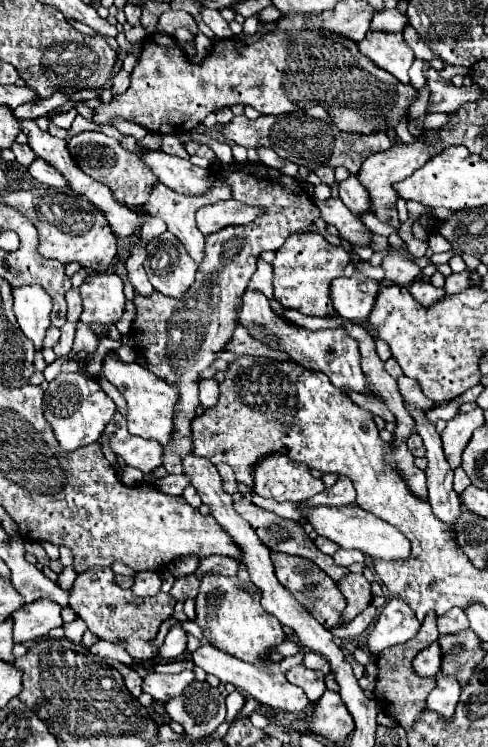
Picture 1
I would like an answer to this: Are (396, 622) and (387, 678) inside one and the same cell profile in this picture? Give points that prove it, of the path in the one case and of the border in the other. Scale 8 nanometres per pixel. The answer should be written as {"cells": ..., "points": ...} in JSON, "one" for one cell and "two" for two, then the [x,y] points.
{"cells":"two","points":[[376,656],[386,648],[405,644],[410,638],[414,638],[420,629],[421,623]]}

